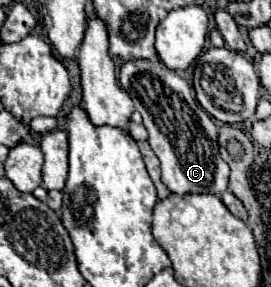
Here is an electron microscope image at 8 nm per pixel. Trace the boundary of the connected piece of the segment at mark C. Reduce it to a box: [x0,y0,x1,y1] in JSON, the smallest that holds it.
[120,60,228,194]

